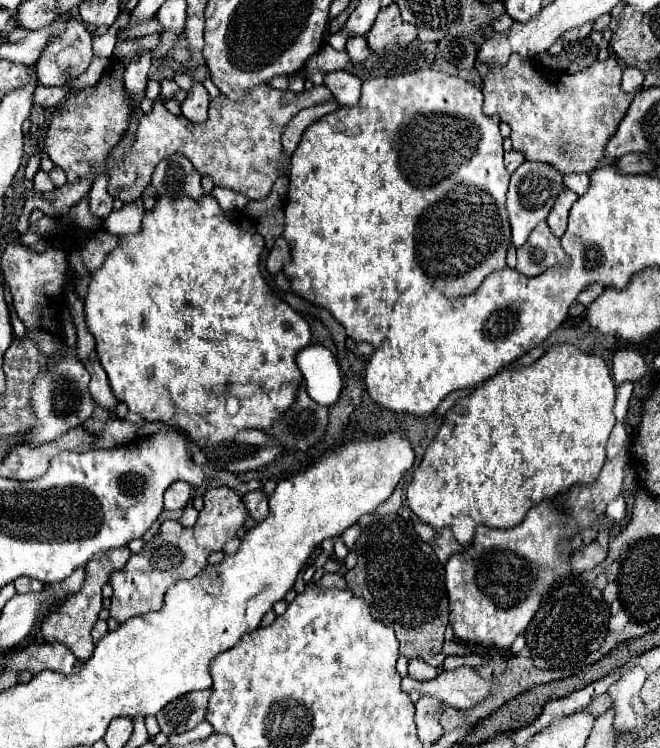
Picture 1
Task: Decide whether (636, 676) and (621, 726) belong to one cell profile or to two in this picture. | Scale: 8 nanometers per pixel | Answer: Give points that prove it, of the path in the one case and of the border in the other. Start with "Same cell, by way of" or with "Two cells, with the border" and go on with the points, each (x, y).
Same cell, by way of (623, 707)

